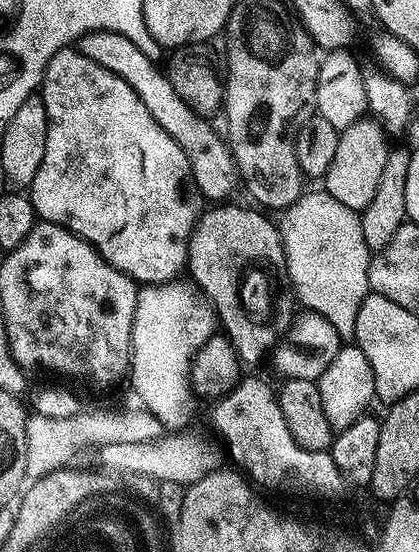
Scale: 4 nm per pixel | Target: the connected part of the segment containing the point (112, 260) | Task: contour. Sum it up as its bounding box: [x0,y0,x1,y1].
[28,48,204,284]

